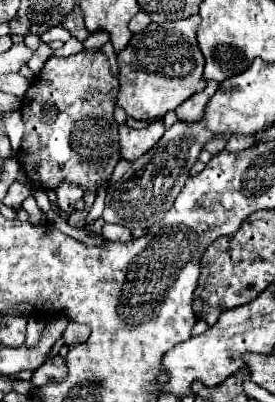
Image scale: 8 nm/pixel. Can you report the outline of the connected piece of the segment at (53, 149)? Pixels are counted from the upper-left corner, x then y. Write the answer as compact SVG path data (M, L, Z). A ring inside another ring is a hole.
M82 50L66 58L48 58L22 100L26 128L18 162L36 188L38 184L42 188L56 188L66 180L90 190L110 180L120 160L118 124L112 116L116 94L110 92L118 92L118 80L102 50Z

